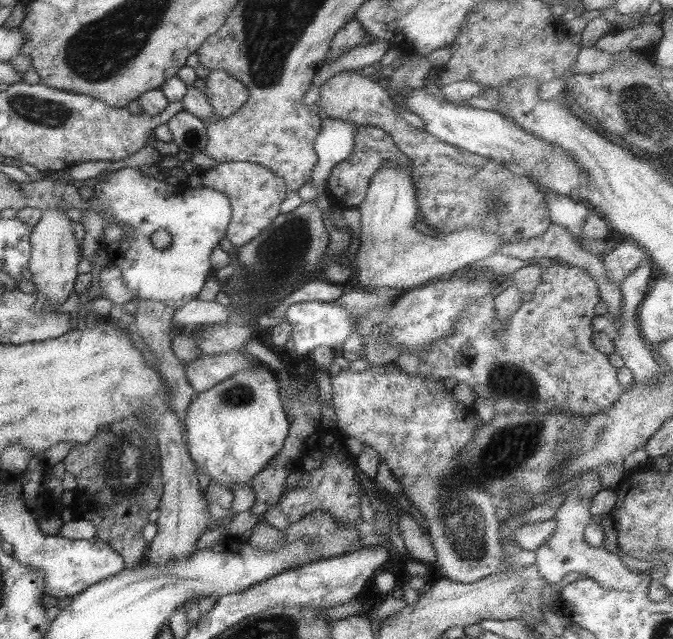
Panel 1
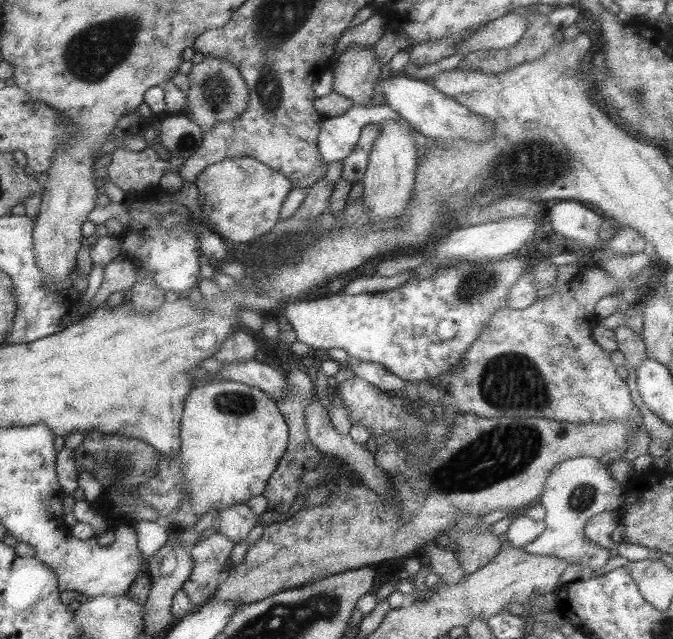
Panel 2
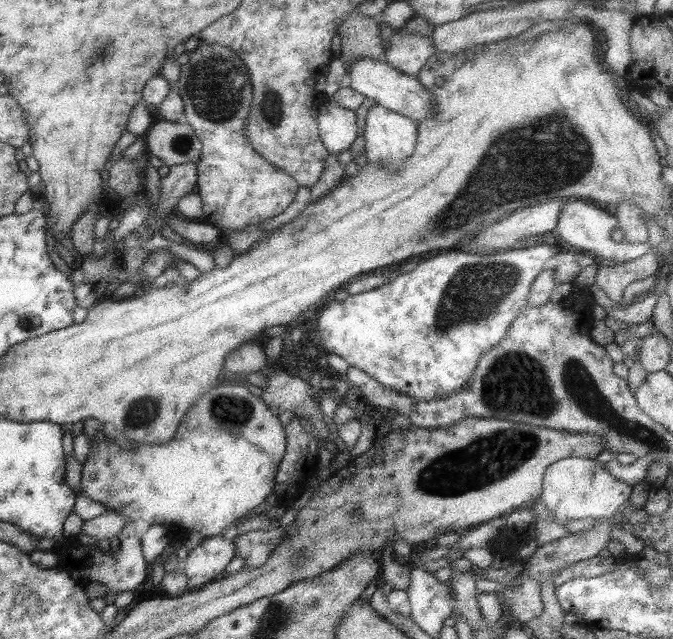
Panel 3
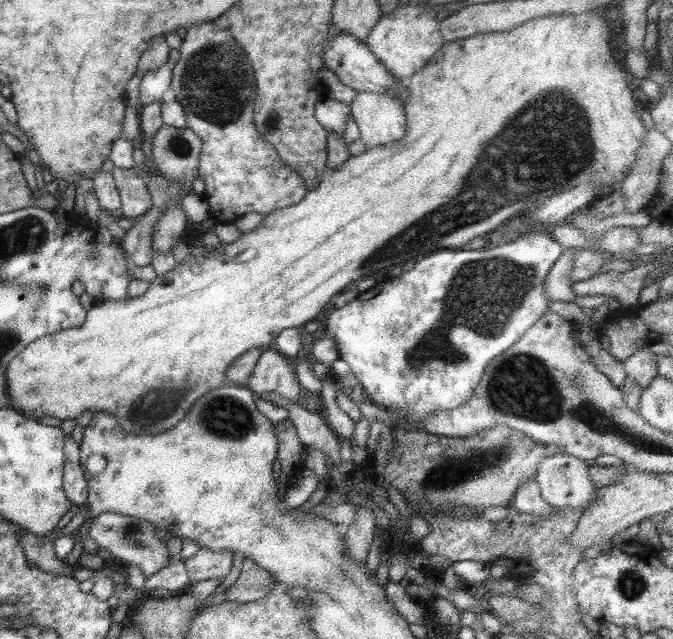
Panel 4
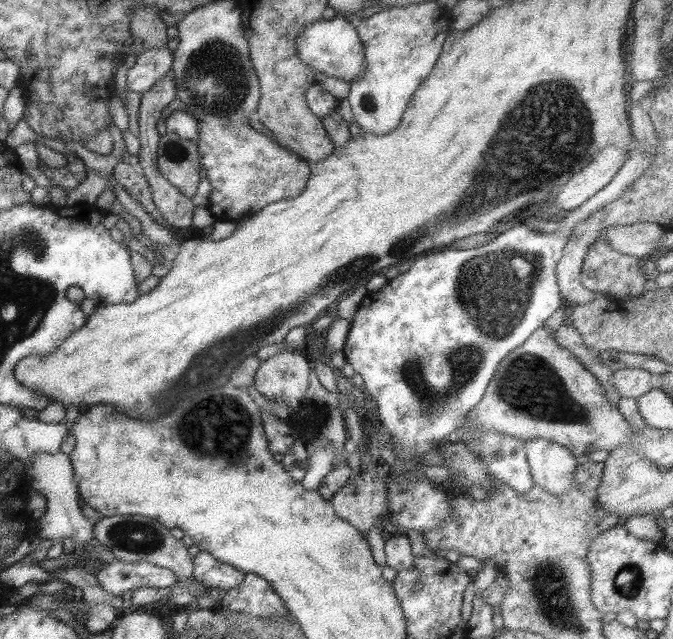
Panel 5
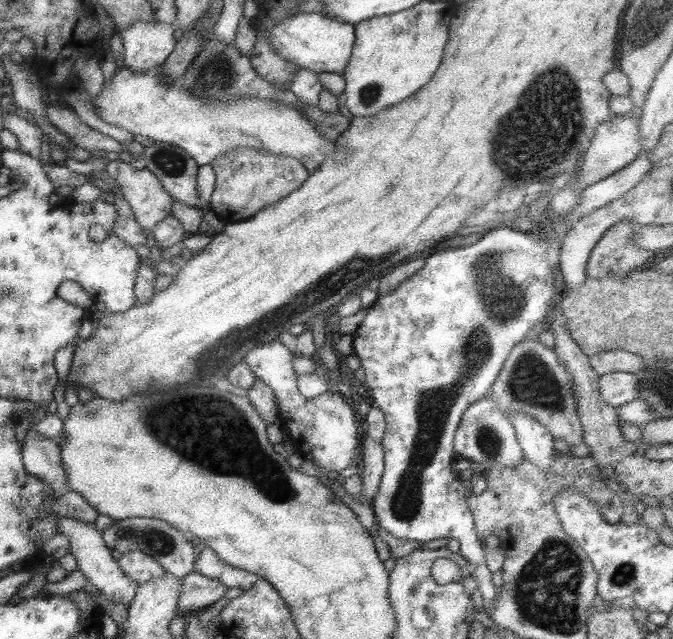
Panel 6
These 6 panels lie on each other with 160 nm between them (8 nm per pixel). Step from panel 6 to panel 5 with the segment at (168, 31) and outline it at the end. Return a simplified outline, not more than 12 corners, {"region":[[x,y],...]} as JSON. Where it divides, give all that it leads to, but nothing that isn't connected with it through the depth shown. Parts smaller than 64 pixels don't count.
{"region":[[146,48],[126,72],[126,88],[145,94],[172,70],[172,51]]}

